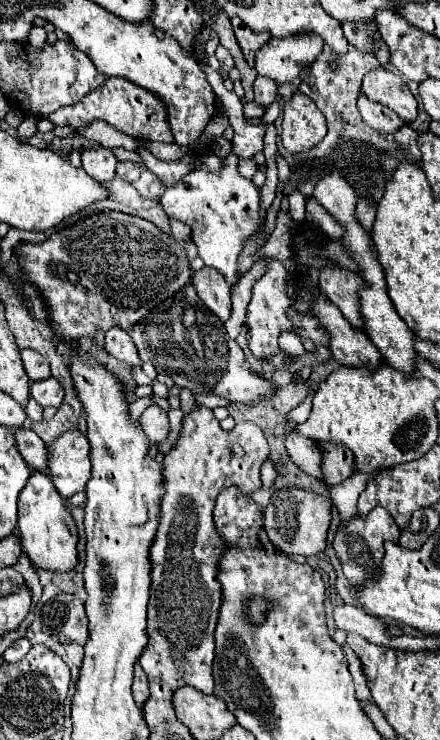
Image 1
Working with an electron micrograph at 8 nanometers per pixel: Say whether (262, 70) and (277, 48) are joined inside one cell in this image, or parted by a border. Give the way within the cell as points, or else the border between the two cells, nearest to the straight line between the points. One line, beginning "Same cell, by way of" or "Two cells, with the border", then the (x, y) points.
Same cell, by way of (273, 59)

